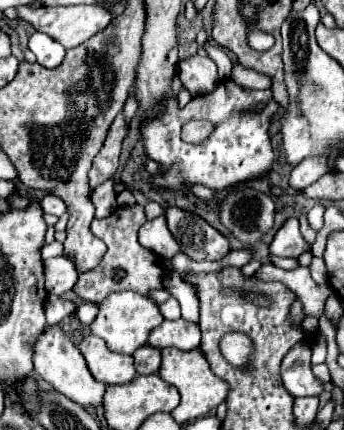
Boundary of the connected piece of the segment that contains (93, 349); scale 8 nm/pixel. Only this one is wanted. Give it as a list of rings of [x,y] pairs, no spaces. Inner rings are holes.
[[[89,335],[79,343],[79,351],[83,353],[91,375],[103,385],[111,383],[129,383],[137,373],[133,367],[131,355],[113,353],[107,349],[105,341]]]

